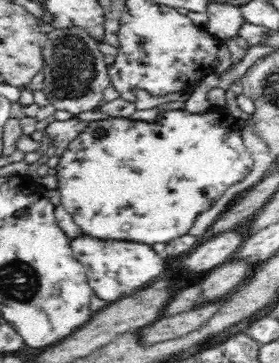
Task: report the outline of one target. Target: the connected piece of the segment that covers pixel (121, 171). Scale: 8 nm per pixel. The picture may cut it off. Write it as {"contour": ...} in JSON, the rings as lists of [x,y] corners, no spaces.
{"contour":[[[224,106],[200,114],[164,110],[154,122],[126,117],[90,122],[59,157],[55,176],[62,204],[86,236],[98,240],[142,240],[151,245],[170,242],[190,232],[199,214],[212,208],[228,188],[251,172],[254,161],[241,137],[243,127],[244,120],[227,113]]]}

